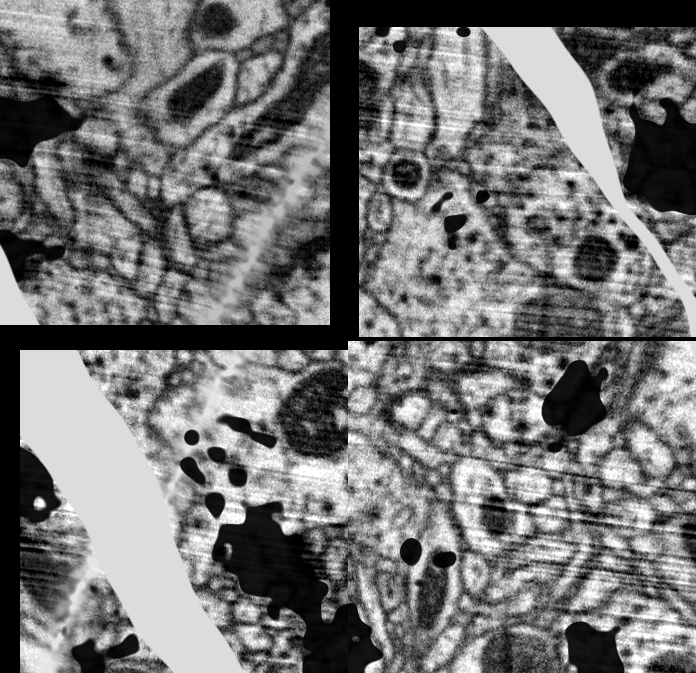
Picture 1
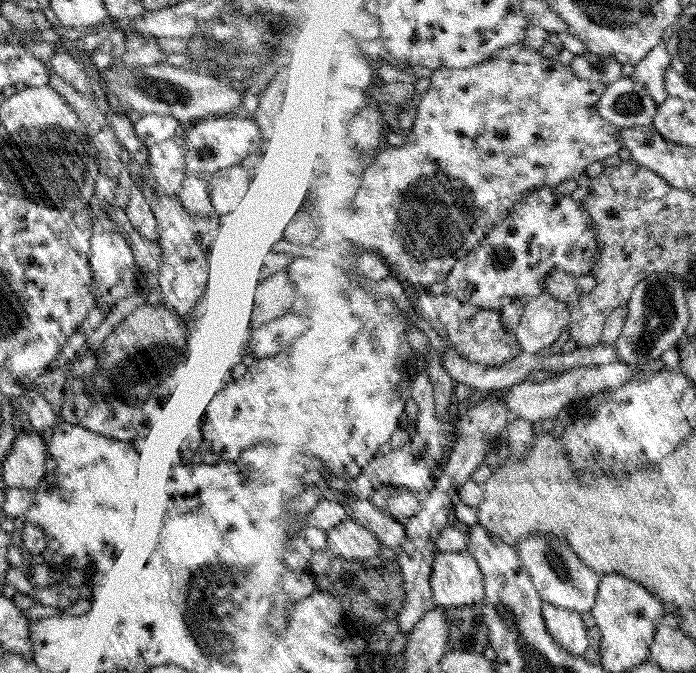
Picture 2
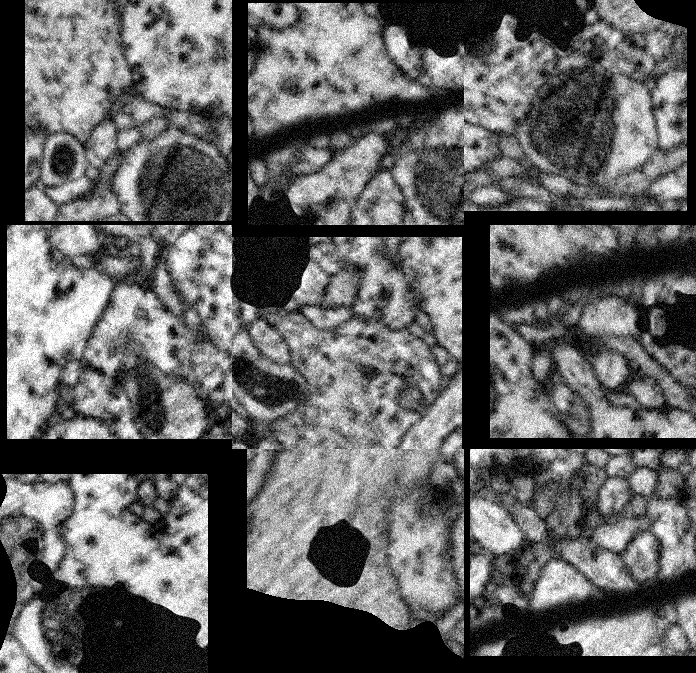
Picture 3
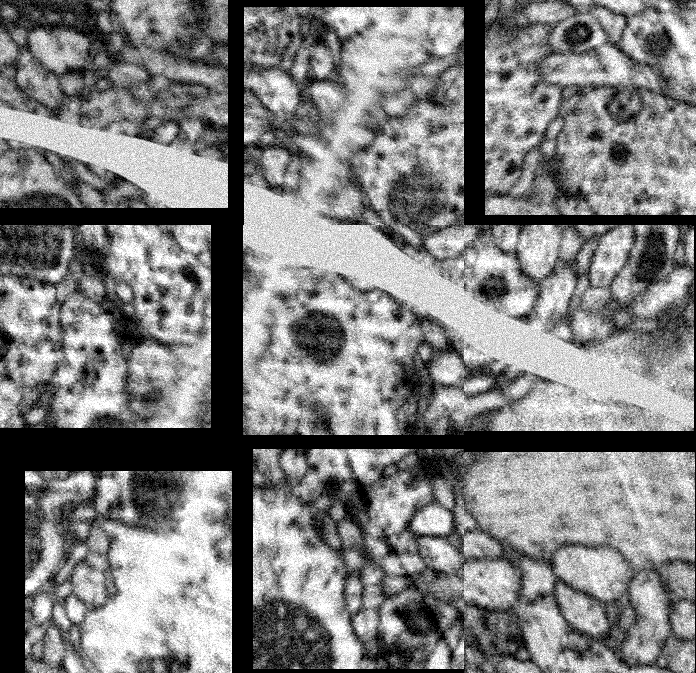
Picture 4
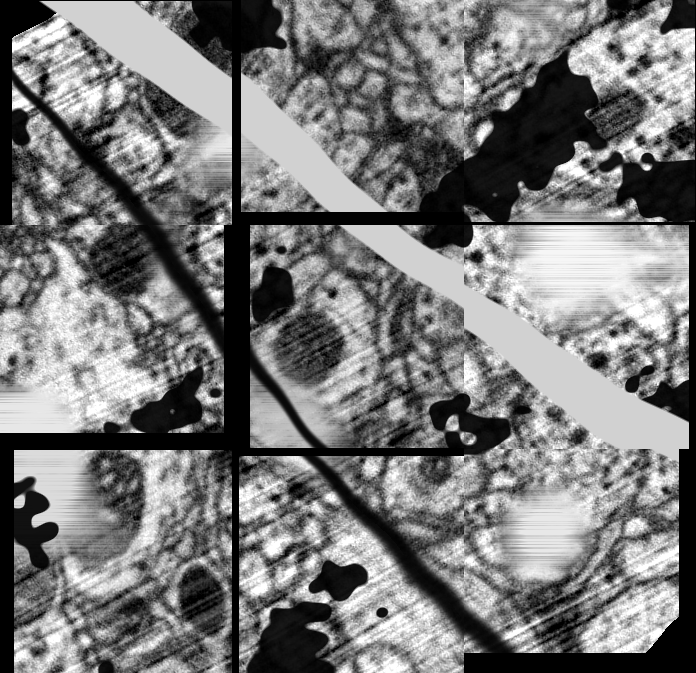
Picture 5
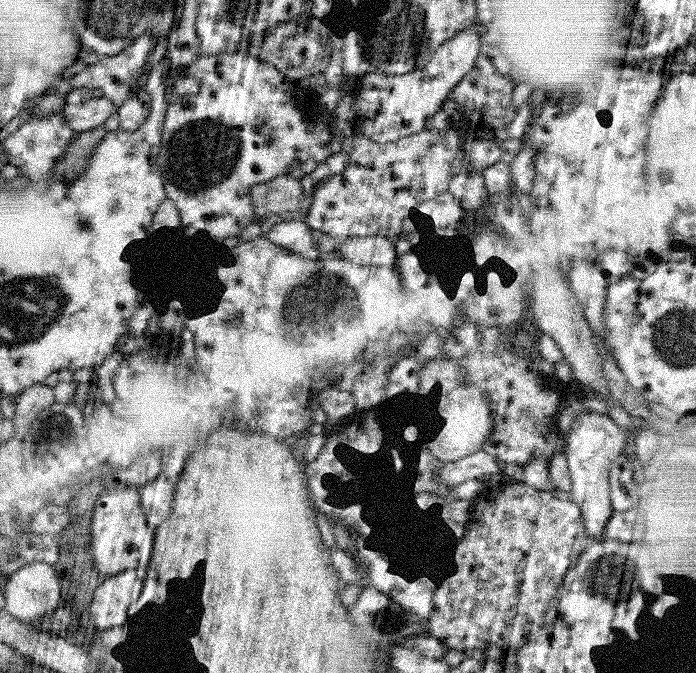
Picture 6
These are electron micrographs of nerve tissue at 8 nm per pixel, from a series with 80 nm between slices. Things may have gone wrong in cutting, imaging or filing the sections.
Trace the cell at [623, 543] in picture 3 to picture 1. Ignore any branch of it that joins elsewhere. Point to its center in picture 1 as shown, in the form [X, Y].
[164, 298]

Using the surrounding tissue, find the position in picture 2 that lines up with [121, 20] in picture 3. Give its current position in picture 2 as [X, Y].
[458, 80]

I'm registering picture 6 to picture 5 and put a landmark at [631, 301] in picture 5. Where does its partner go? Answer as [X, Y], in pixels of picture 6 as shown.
[594, 493]

